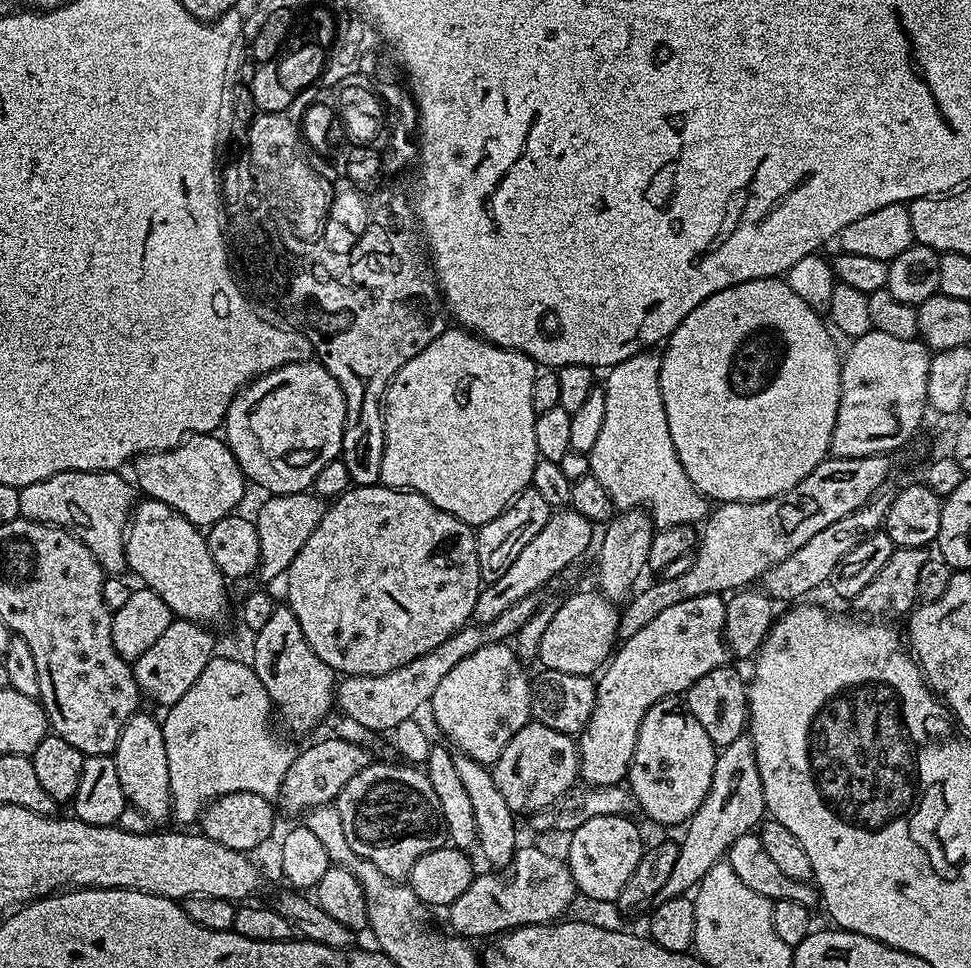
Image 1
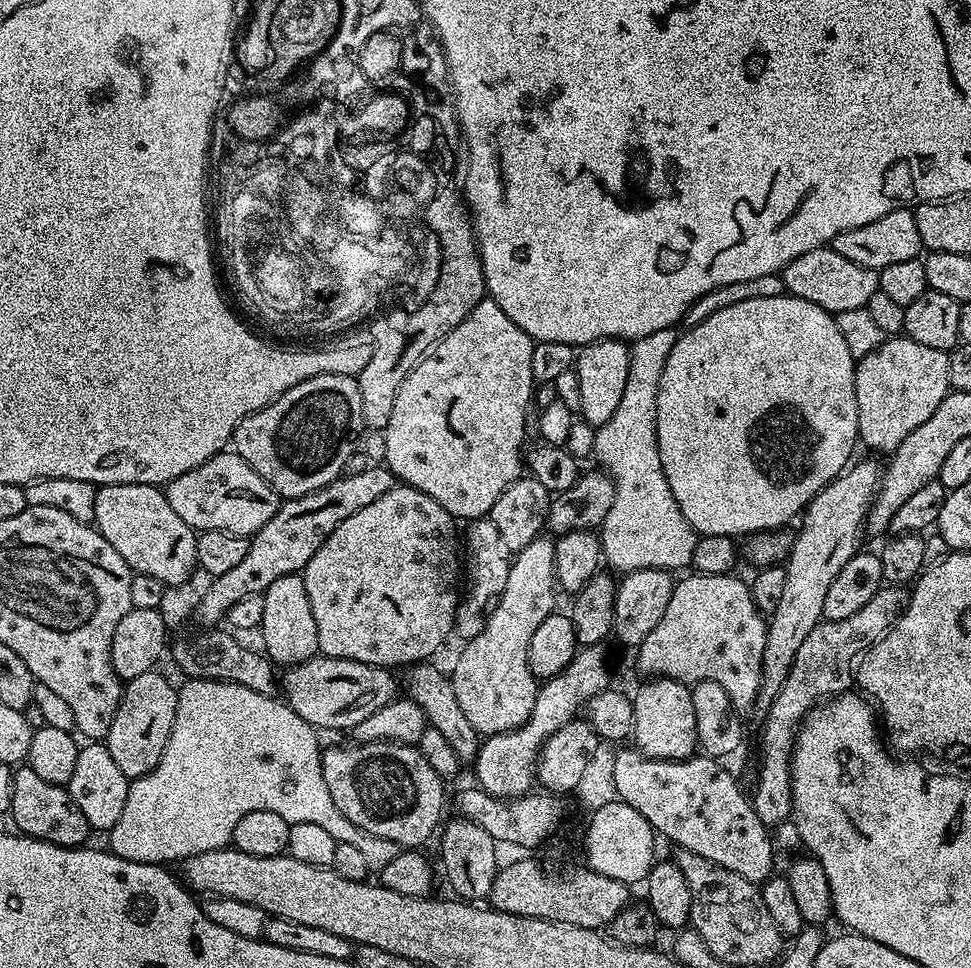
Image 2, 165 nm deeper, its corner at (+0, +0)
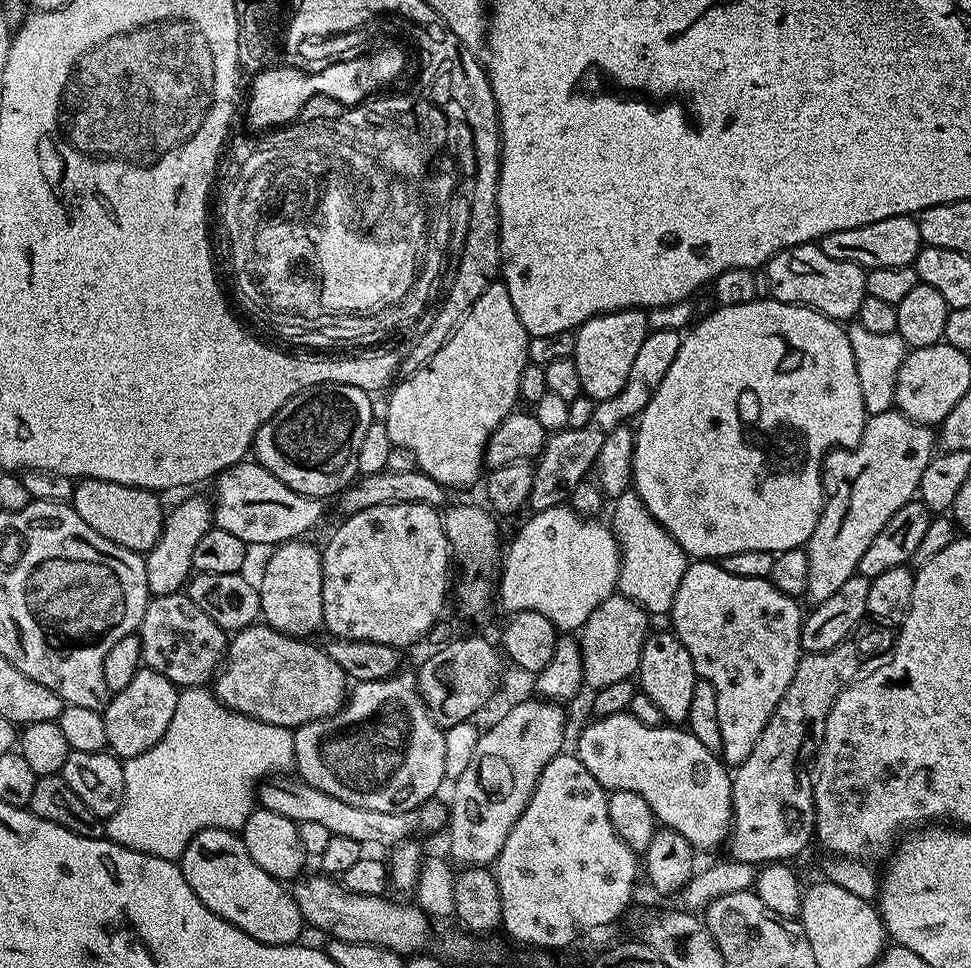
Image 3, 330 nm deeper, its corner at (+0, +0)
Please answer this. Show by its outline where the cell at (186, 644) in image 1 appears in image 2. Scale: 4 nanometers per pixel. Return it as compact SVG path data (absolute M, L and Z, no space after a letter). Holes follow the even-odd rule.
M377 462L377 464L373 463L364 469L362 474L349 476L342 474L324 488L319 488L317 491L302 495L297 499L283 501L278 511L275 512L274 518L270 518L270 522L266 522L266 526L262 526L262 530L255 532L249 539L246 558L242 558L242 562L238 562L238 566L234 566L234 570L230 570L230 574L222 574L213 579L210 590L203 595L202 600L195 608L194 620L202 624L200 626L219 625L221 623L219 620L223 621L227 617L230 606L234 606L234 602L238 602L238 598L246 598L250 594L263 594L270 586L270 582L278 582L278 578L303 573L310 558L314 558L314 554L318 554L318 546L322 546L322 542L326 542L326 538L330 538L330 534L334 534L334 530L338 526L342 526L342 522L346 522L346 518L350 518L350 514L358 514L358 510L362 510L362 506L370 506L370 502L382 498L382 494L397 487L397 484L398 481L392 475L392 471L383 463Z

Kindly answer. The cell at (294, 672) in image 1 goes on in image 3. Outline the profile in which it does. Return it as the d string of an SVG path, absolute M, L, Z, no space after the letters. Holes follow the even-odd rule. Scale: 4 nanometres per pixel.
M304 538L285 540L271 549L268 561L264 564L264 573L258 579L260 589L260 615L263 623L269 624L287 636L312 638L316 631L324 628L324 615L322 614L322 582L324 581L324 557L319 547L315 548Z

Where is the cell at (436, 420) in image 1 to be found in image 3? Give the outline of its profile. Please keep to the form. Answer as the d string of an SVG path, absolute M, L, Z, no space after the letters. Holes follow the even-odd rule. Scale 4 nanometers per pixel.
M503 282L486 286L485 292L478 297L478 302L474 302L474 306L470 306L466 318L458 330L454 330L446 346L442 346L430 362L423 364L418 371L405 375L405 380L401 379L391 389L388 417L384 416L382 421L389 431L392 445L397 449L405 448L416 459L415 467L434 478L434 482L446 490L470 487L479 478L480 472L482 476L485 471L484 451L488 439L520 400L522 370L530 363L529 339L528 331L518 318L518 310L514 310L514 302L510 302L510 290L506 290Z

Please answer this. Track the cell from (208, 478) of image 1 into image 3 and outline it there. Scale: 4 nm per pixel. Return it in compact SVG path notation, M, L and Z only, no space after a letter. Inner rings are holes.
M245 458L220 473L215 477L215 484L215 527L230 530L234 538L242 538L242 542L249 546L275 546L283 544L285 540L307 537L307 532L324 516L323 499L303 496L290 490L286 482L278 482L278 478L270 474L270 470L266 470L252 458Z

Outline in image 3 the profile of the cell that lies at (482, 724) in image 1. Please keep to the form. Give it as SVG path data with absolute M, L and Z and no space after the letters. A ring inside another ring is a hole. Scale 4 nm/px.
M561 506L552 509L544 509L541 512L533 511L528 521L521 526L516 532L516 537L512 540L512 545L508 548L508 557L506 555L502 560L502 567L499 569L498 579L498 604L505 608L505 613L525 612L526 610L534 610L538 614L546 614L546 618L550 618L550 622L561 633L572 634L584 627L586 618L590 618L590 614L594 610L598 610L598 606L607 598L617 591L616 583L620 577L620 541L615 532L607 523L599 524L601 521L596 518L580 516L571 506Z

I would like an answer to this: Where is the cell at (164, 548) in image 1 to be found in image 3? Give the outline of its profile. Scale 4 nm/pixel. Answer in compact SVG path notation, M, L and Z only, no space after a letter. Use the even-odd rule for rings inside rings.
M81 479L73 487L70 501L73 510L102 538L110 538L110 542L118 542L118 546L126 546L126 550L134 550L147 554L159 542L163 532L165 509L160 509L160 500L155 491L146 488L131 488L105 480Z

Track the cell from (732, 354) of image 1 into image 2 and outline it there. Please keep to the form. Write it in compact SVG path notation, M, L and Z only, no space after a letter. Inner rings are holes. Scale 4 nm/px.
M787 294L735 302L677 335L676 345L674 350L670 350L670 358L666 358L666 370L662 370L662 382L658 386L658 454L662 458L666 482L670 482L670 490L682 514L686 514L686 522L690 522L696 533L700 536L747 538L758 532L783 529L795 516L797 519L803 513L816 493L849 467L853 459L852 451L858 448L860 438L856 397L857 363L850 354L850 346L846 346L842 330L838 330L833 313L822 310L822 306L814 302Z

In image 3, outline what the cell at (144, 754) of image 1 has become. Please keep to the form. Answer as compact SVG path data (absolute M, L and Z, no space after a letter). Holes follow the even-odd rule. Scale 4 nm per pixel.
M140 667L130 686L115 693L102 713L112 755L125 761L138 754L146 754L146 750L150 750L150 746L157 744L162 734L166 734L166 726L170 726L170 718L174 718L174 706L179 697L177 686L166 677L148 667Z

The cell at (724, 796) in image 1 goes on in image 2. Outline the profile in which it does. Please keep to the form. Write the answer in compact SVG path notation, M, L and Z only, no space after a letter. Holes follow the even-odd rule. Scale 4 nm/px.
M858 460L816 493L802 513L804 525L800 533L795 533L792 549L788 551L787 561L783 565L786 587L782 599L778 602L778 610L771 612L766 620L766 650L762 650L760 693L756 695L755 703L757 709L769 708L778 690L782 690L790 674L790 666L794 666L794 654L798 654L798 646L802 646L810 630L814 630L823 617L822 605L826 603L830 582L834 582L834 578L838 578L838 570L842 570L842 566L846 566L846 562L850 562L850 558L861 551L860 539L866 536L868 511L880 488L882 468L872 460Z

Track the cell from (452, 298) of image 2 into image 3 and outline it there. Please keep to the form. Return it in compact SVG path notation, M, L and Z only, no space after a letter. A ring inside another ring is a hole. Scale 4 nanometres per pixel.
M461 47L456 53L460 57L456 68L449 75L452 99L455 106L460 107L464 120L468 123L467 131L473 136L474 174L473 200L470 202L470 222L468 233L464 239L464 248L460 251L460 265L456 277L450 286L451 299L443 303L436 311L432 325L423 329L420 341L412 353L407 353L402 368L405 373L416 372L446 346L446 342L458 330L458 326L466 318L470 306L478 302L478 297L486 290L486 286L497 283L502 272L500 262L500 218L498 204L498 182L500 181L500 163L502 162L502 130L500 129L500 107L494 98L494 90L490 86L487 67L481 57L469 48Z

